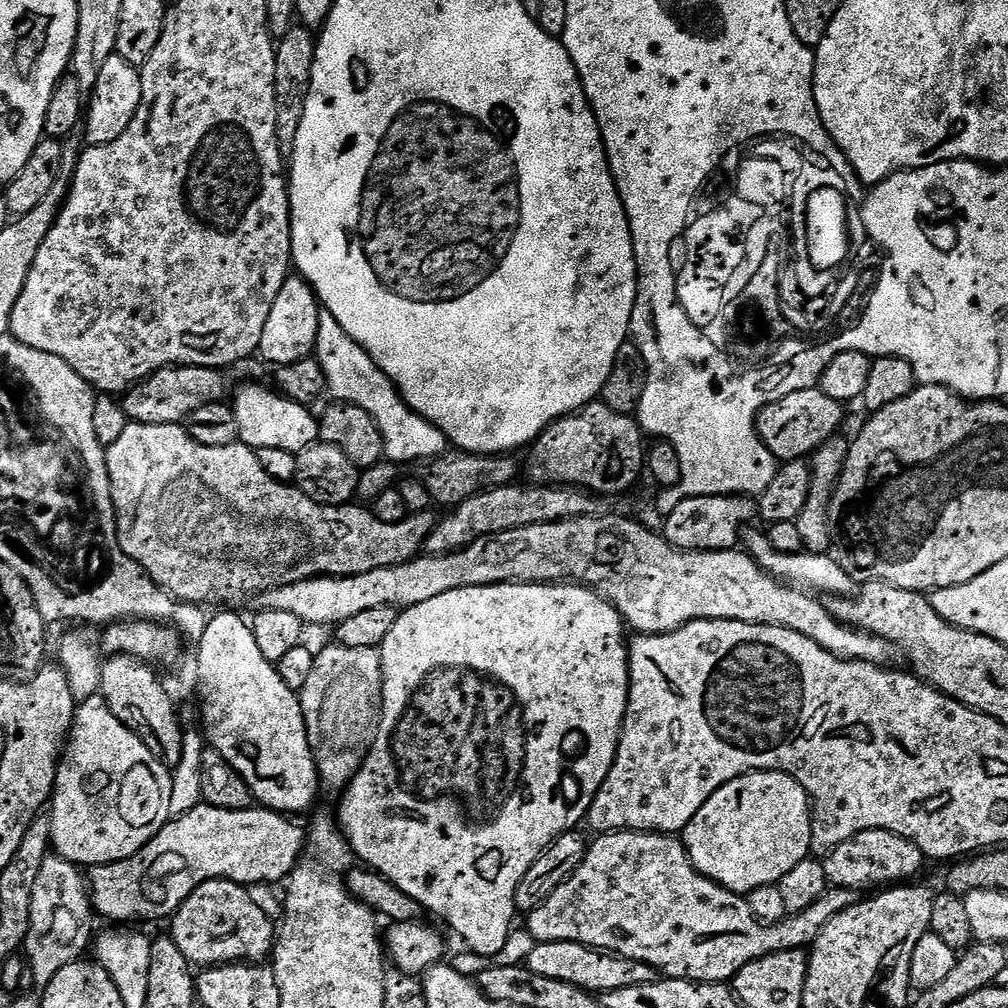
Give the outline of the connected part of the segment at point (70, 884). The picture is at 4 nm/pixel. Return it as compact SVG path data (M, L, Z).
M50 854L42 862L38 869L38 878L34 878L34 894L30 894L30 910L28 911L28 933L24 939L23 955L26 957L27 967L30 969L30 976L46 986L62 970L62 966L75 964L81 959L84 951L89 951L94 940L94 931L88 923L94 917L92 898L90 895L90 884L77 865L72 864L66 858Z

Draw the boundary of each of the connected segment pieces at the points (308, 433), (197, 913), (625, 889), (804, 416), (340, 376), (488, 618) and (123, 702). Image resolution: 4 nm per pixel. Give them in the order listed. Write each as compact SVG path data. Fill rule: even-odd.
M260 382L241 384L244 385L240 388L240 396L231 397L230 400L240 427L239 443L253 450L262 447L277 447L280 450L298 453L306 446L320 440L320 421L314 414L312 417L313 409L309 405L294 402L271 387L270 389L263 388Z
M208 880L170 917L172 940L193 966L260 962L276 943L277 925L250 899L247 887L229 880Z
M606 832L595 837L588 845L588 852L584 855L584 860L576 867L576 871L558 886L558 890L554 890L554 894L550 894L550 898L546 898L546 902L542 902L538 907L527 913L526 929L537 942L578 942L585 944L591 948L599 948L605 952L613 953L617 956L625 956L631 960L638 960L643 964L649 964L652 968L662 973L665 977L674 980L691 980L697 984L722 984L731 981L735 977L738 970L742 970L742 966L746 966L750 962L754 962L763 956L769 956L781 950L790 950L791 948L807 949L815 944L816 939L820 936L820 931L827 926L838 914L842 914L844 910L857 903L858 896L851 888L833 888L829 887L827 892L823 892L818 898L818 902L814 902L806 910L801 912L793 912L784 917L779 924L769 926L765 921L760 920L754 914L754 910L748 905L747 899L739 892L731 892L716 884L710 878L706 878L701 872L696 871L692 865L692 859L689 858L688 852L684 848L683 839L677 838L672 834L661 834L659 832Z
M819 386L786 394L786 398L764 405L756 421L756 430L762 443L777 461L804 460L816 449L837 435L844 420L845 405L830 398Z
M326 311L318 318L318 334L314 358L324 371L324 383L329 393L333 392L337 401L361 407L377 423L384 439L384 456L389 461L408 464L411 460L432 460L445 455L450 445L446 434L438 430L426 418L422 418L410 407L392 379L376 365L374 358L338 326L338 322Z
M561 582L559 584L491 584L481 588L463 588L462 590L450 590L446 594L438 594L438 598L430 598L430 602L415 604L412 608L405 608L397 615L394 626L386 634L378 649L382 662L382 682L388 687L388 696L380 696L380 715L378 727L374 733L374 739L369 747L364 763L358 771L352 775L347 788L343 789L344 801L340 804L340 816L338 823L342 829L342 835L348 841L348 847L354 853L355 859L361 865L367 866L371 871L380 873L387 878L398 890L402 890L410 898L419 902L421 909L433 912L436 916L448 920L448 924L477 952L480 956L495 958L506 944L506 940L514 929L512 919L518 916L516 907L516 891L518 886L526 878L530 866L538 862L538 858L553 842L564 832L571 832L577 827L576 819L581 819L582 814L587 813L589 806L594 802L602 782L606 782L606 776L610 774L610 766L614 766L614 758L620 741L620 731L624 725L624 715L628 709L628 691L630 690L630 670L628 669L629 641L624 641L626 633L626 621L620 612L613 606L611 600L605 600L595 588L587 587L575 582Z
M112 654L103 661L100 669L100 691L106 706L132 733L140 739L147 748L156 755L162 763L174 766L182 754L182 744L185 729L180 726L180 720L176 717L176 708L172 705L172 696L164 689L162 681L156 677L157 669L147 660L139 660L136 656Z

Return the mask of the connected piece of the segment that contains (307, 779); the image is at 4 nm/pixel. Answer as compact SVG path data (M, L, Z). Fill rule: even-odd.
M220 612L217 616L213 615L206 626L206 634L202 634L202 642L195 649L196 653L196 674L195 683L200 683L200 716L204 719L202 725L203 735L206 737L207 743L218 750L218 754L222 754L222 758L226 758L226 762L230 762L230 766L234 766L234 770L238 770L238 774L242 774L242 778L246 782L246 786L250 786L253 797L263 807L270 808L274 812L281 814L296 814L292 812L304 812L316 800L316 791L321 791L322 781L320 774L316 770L316 760L312 756L312 751L308 745L308 735L306 734L306 726L304 725L304 715L302 714L302 706L297 693L290 690L290 686L286 686L286 682L282 682L282 678L276 672L275 663L266 658L262 658L262 650L258 650L258 642L254 642L254 634L252 633L252 625L247 619L243 620L236 612Z

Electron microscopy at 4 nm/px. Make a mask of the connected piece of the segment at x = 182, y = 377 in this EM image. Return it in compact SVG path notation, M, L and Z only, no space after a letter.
M173 366L160 368L151 376L135 383L123 393L122 405L129 421L137 424L180 424L191 417L194 410L225 399L228 384L219 368Z

